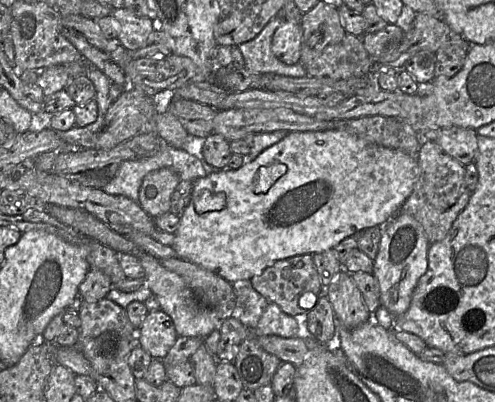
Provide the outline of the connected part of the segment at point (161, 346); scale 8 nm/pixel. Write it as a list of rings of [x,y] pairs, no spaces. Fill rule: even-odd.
[[[148,312],[139,329],[135,329],[135,343],[153,359],[163,359],[178,338],[173,321],[165,312]]]

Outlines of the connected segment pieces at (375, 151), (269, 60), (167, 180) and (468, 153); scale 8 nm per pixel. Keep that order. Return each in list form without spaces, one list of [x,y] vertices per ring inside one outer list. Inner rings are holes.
[[[291,131],[239,169],[217,170],[195,180],[191,198],[196,199],[205,192],[221,193],[225,197],[225,205],[218,211],[198,213],[191,199],[180,217],[171,247],[179,258],[197,264],[230,283],[247,281],[279,260],[325,252],[347,237],[391,220],[412,193],[419,174],[418,157],[370,143],[345,131]],[[276,162],[287,166],[286,174],[267,193],[256,194],[254,187],[258,170]]]
[[[278,16],[274,17],[254,39],[238,45],[244,57],[245,69],[253,73],[287,77],[304,77],[307,74],[300,63],[285,64],[272,52],[273,35],[283,22]]]
[[[160,168],[148,173],[139,190],[138,204],[152,218],[170,212],[171,196],[181,179],[170,168]]]
[[[449,127],[442,128],[435,140],[446,154],[466,166],[477,155],[477,132],[472,128]]]

